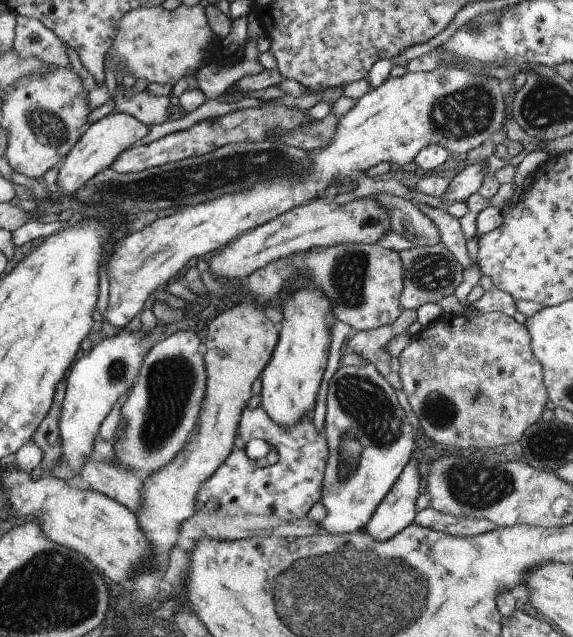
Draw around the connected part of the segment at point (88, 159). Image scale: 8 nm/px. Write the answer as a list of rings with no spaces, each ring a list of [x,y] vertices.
[[[115,110],[92,123],[58,165],[60,169],[56,174],[56,186],[62,196],[74,194],[76,188],[84,186],[84,182],[88,182],[89,178],[108,168],[120,152],[128,150],[134,142],[148,134],[148,131],[149,127],[138,119]]]

